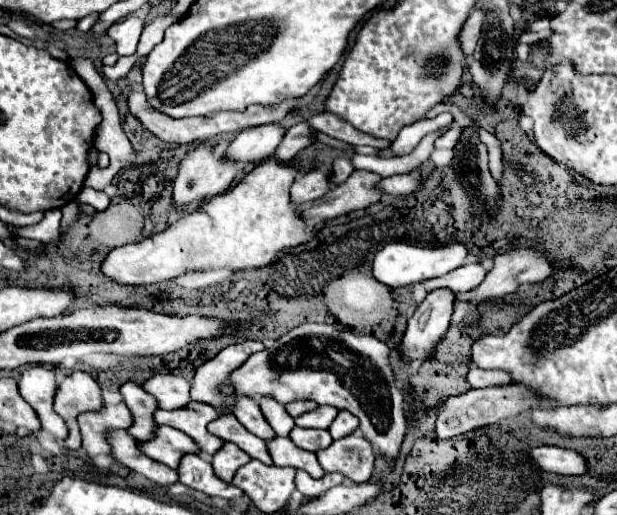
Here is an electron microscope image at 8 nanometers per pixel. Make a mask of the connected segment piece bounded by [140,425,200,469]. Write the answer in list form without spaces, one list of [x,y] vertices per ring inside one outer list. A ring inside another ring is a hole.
[[[160,425],[156,429],[156,437],[152,441],[140,443],[140,449],[148,457],[152,457],[158,463],[168,465],[170,469],[178,469],[184,455],[200,453],[200,447],[196,445],[196,441],[192,437],[188,437],[186,433],[180,433],[172,427],[166,427],[166,425]]]

